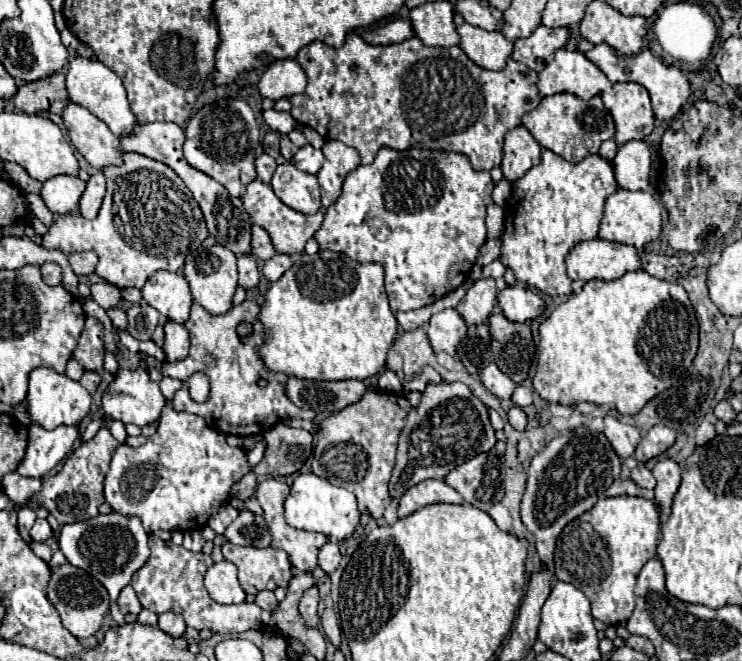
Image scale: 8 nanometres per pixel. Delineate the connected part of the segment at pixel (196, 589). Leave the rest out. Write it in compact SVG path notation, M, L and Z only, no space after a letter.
M149 535L151 557L149 561L133 575L131 587L135 589L141 605L151 609L153 613L173 611L183 615L187 627L197 631L211 629L213 633L231 633L231 631L247 631L247 629L261 629L265 627L267 613L259 609L255 603L239 603L239 605L219 605L215 603L207 589L203 587L203 577L207 569L213 565L211 557L205 553L191 553L181 545L173 545L171 541L163 541L155 535Z

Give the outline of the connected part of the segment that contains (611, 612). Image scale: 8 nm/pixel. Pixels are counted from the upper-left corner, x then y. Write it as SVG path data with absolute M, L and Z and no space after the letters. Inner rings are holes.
M605 497L599 499L593 509L567 523L559 535L555 549L555 575L559 581L573 583L591 601L591 615L607 625L625 625L635 609L635 579L641 567L655 555L659 537L659 511L653 501L645 497ZM589 525L591 531L583 531Z

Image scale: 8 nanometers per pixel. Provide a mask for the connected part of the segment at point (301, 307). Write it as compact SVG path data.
M319 251L315 255L301 253L293 267L287 269L279 281L271 283L265 293L259 321L265 329L259 359L267 365L267 369L311 381L363 381L377 375L385 367L387 353L393 347L397 333L397 321L389 309L383 287L383 267L377 263L355 263L333 251Z

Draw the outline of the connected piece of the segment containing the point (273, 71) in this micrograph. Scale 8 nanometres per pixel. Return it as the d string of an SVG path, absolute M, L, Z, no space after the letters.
M279 59L271 63L257 83L261 97L267 97L271 101L297 95L305 89L305 85L305 71L295 59Z

